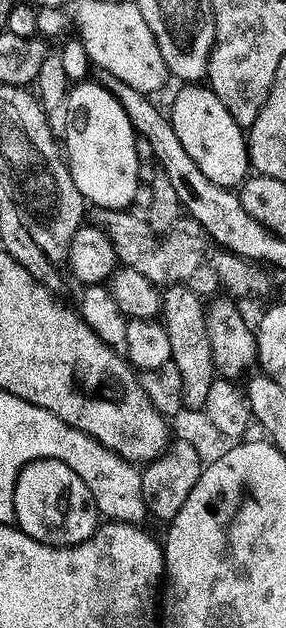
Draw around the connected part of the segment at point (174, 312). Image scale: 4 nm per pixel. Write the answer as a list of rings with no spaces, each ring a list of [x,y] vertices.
[[[172,286],[161,292],[161,320],[168,333],[168,345],[172,345],[172,362],[180,369],[184,380],[184,405],[187,411],[205,411],[208,393],[216,380],[212,341],[208,333],[208,307],[204,299],[194,292],[193,286]]]

